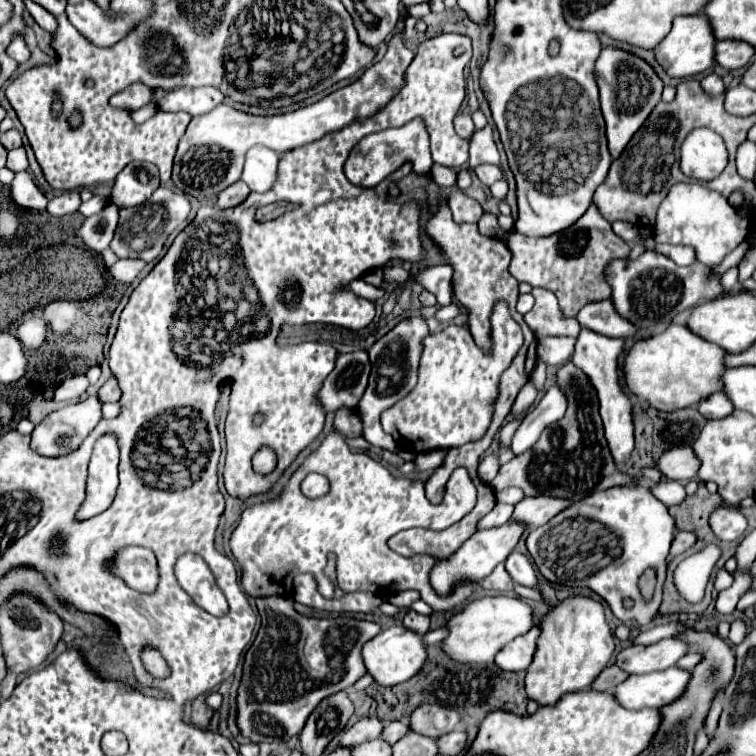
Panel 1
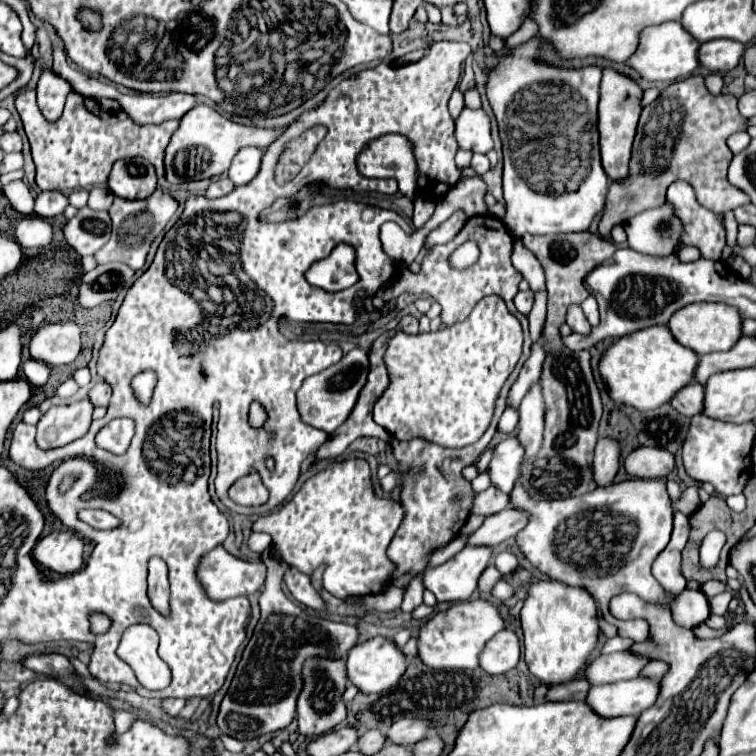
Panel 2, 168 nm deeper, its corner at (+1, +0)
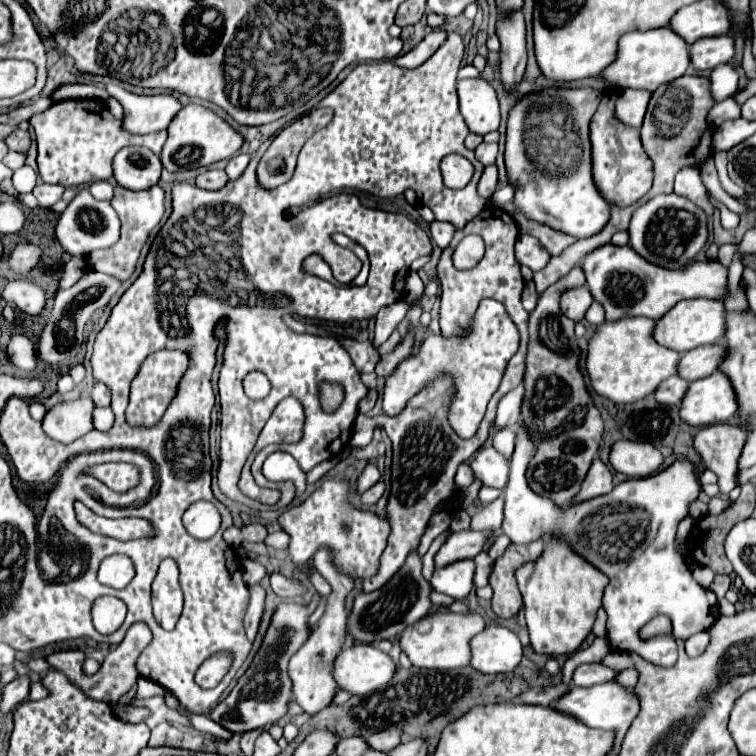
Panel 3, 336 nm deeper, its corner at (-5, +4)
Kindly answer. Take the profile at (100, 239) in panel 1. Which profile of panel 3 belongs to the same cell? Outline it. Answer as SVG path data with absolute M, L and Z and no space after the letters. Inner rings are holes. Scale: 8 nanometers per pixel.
M83 188L65 208L61 214L55 234L61 242L61 246L71 254L71 256L87 256L93 250L99 248L109 248L119 240L119 218L113 212L113 206L109 202L95 200L87 188Z

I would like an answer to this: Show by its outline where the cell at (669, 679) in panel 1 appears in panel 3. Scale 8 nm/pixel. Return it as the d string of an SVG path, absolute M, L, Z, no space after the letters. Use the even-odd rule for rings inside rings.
M605 682L605 684L597 684L591 688L579 688L573 686L557 704L553 704L555 710L559 712L567 712L571 716L575 716L577 720L585 722L591 728L601 728L601 730L615 730L617 732L617 740L615 740L615 750L619 750L619 744L627 732L627 728L631 726L633 718L639 712L639 696L633 690L627 690L625 686L621 686L619 682Z

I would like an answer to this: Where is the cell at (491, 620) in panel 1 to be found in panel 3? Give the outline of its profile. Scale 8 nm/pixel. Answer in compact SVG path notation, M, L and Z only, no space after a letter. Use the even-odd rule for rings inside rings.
M433 612L425 616L423 620L411 624L399 638L401 648L407 652L413 666L419 668L433 668L433 670L451 670L451 668L463 668L471 662L471 638L485 630L485 620L479 612Z

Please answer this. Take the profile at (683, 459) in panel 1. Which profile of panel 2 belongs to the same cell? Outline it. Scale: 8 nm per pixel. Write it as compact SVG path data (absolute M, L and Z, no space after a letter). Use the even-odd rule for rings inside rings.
M639 446L625 460L625 472L633 478L665 478L673 466L675 456L663 448Z

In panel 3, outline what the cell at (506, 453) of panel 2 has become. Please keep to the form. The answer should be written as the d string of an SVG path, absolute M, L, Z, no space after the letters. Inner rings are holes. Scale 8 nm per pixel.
M489 446L489 448L479 450L469 466L473 468L475 478L479 478L485 486L503 490L509 478L509 464L511 462L507 460L507 456L503 456L493 446Z

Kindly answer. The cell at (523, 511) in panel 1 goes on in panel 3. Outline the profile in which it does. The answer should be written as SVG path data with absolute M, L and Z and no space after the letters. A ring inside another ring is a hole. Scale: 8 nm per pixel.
M463 530L457 534L451 534L447 538L447 544L443 544L435 556L435 566L447 566L451 562L457 562L459 558L475 558L481 550L485 550L495 538L493 530Z

